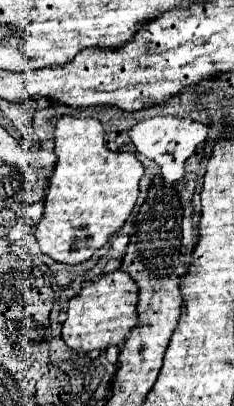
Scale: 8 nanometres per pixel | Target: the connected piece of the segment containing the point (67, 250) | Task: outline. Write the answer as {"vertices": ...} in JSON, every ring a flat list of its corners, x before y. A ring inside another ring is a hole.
{"vertices":[[61,116,55,126,55,154,57,164,45,192,47,210,35,236,43,254,63,264,81,264,129,218,139,196,143,166,129,152,111,152,95,118]]}

